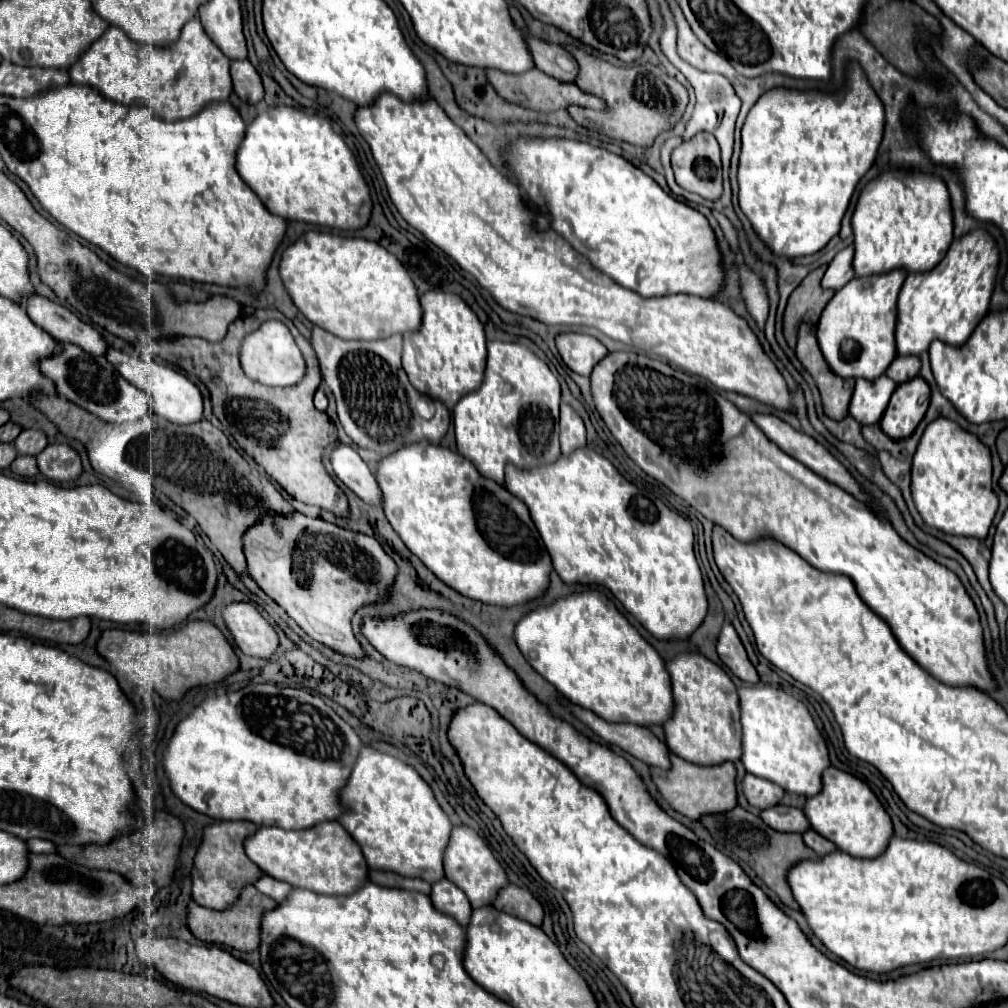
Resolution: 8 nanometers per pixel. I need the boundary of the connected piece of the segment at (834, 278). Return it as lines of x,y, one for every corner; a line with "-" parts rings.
847,246
829,264
829,268
827,268
827,272
825,272
823,280
821,280
821,286
823,288
831,288
835,292
841,290
849,280
855,278
851,262
853,262
853,246

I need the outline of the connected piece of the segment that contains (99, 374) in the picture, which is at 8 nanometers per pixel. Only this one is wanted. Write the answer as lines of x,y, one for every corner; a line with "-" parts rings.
65,344
63,352
59,356
43,360
39,364
39,368
47,378
51,378
55,382
57,392
63,398
75,402
77,406
89,410
91,414
95,414
107,422
133,422
133,420
141,420
151,414
149,396
143,390
135,388
131,382
127,382
123,376
119,376
117,368
111,366
111,362
107,362
107,358
91,356
75,344

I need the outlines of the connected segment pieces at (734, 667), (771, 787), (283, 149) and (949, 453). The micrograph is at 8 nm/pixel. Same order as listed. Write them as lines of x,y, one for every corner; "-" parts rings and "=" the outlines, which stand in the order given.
725,622
721,632
719,632
719,638
717,638
717,654
721,658
721,662
741,680
745,682
751,682
755,684
759,680
757,676
757,670
753,668
753,664
749,662
747,658
747,652
735,632
735,628
=
745,774
743,780
741,780
741,786
743,786
743,794
745,794
747,802
751,806
757,806
759,810
775,806
783,796
781,786
773,784
771,780
753,776
753,774
=
269,106
247,126
237,148
237,172
271,214
285,220
357,230
369,222
369,188
357,162
329,120
295,106
=
937,418
933,420
917,446
917,452
913,456
913,466
911,466
911,496
915,502
917,512
921,514
923,522
931,528
937,528
945,534
951,536
971,536
977,540
983,540
991,528
993,516
997,512
997,496
991,488
991,456
989,450
969,432
961,430
959,424
947,420
947,418

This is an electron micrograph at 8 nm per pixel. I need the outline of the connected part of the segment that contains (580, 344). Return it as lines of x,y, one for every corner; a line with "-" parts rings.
561,334
557,336
557,350
563,358
563,362
581,376
591,376
595,364
603,360
609,352
607,348
589,334

